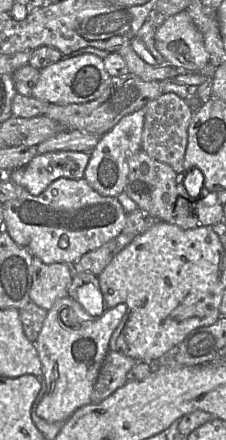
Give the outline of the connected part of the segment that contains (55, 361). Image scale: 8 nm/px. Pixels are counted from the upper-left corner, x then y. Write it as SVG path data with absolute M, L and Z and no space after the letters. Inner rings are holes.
M71 297L60 298L55 301L47 313L42 329L37 340L34 342L37 349L40 362L43 367L43 376L46 392L36 407L36 414L48 423L66 422L71 415L80 407L91 403L91 395L94 385L97 381L99 371L109 352L109 342L111 336L127 311L127 305L118 304L113 308L105 309L99 316L88 316L90 319L85 320L82 317L82 310L79 304ZM71 308L79 319L77 327L66 326L61 318L60 312L63 309Z

